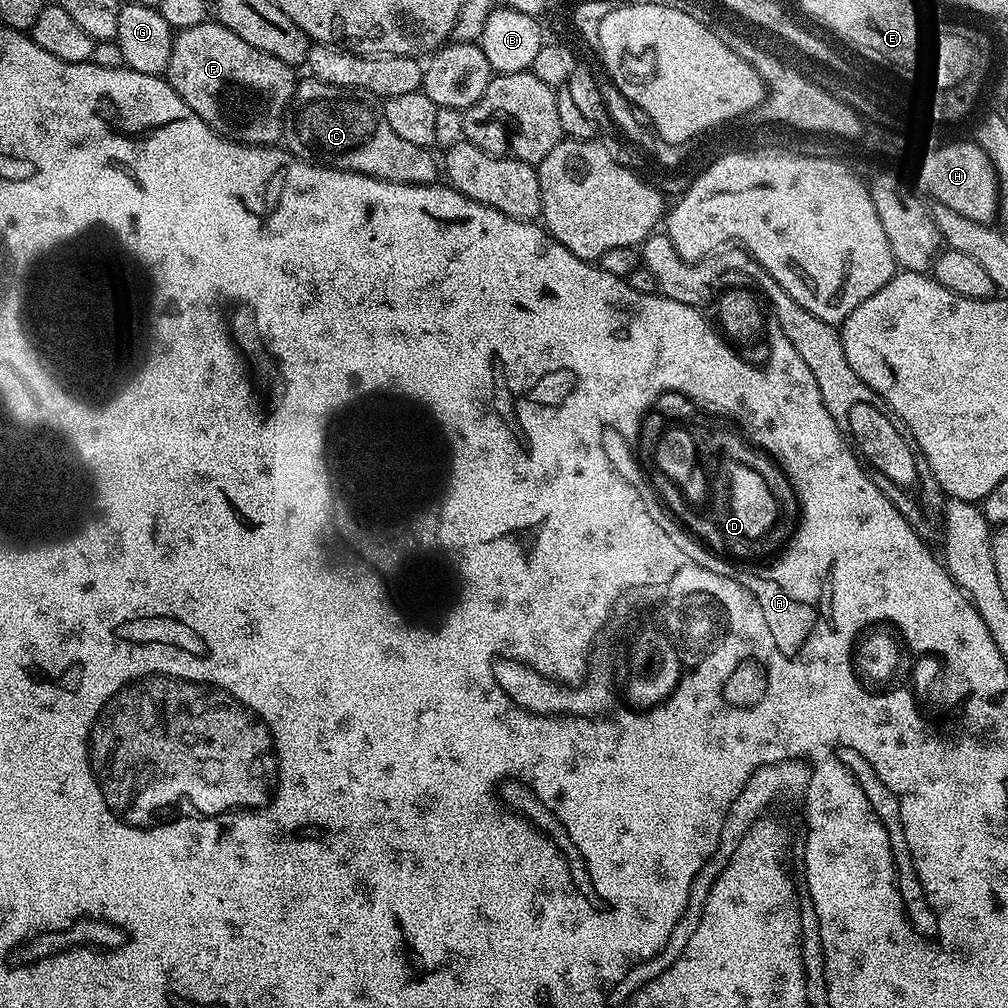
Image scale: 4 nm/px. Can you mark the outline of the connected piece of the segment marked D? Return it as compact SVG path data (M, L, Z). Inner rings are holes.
M656 392L636 420L628 456L640 472L640 484L648 488L648 496L656 504L656 512L688 544L696 544L704 556L712 556L716 564L724 564L732 572L768 576L776 564L784 564L784 556L796 548L796 540L804 532L804 520L808 520L804 492L796 488L784 460L772 448L764 448L748 432L744 420L700 404L700 396L684 399L672 394L666 399ZM692 436L700 443L696 456L684 456L692 448Z

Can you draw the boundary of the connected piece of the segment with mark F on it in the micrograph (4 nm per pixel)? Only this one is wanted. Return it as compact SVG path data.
M218 22L179 29L172 41L166 79L182 102L221 136L238 144L272 146L281 139L288 103L298 83L289 65L254 50Z

